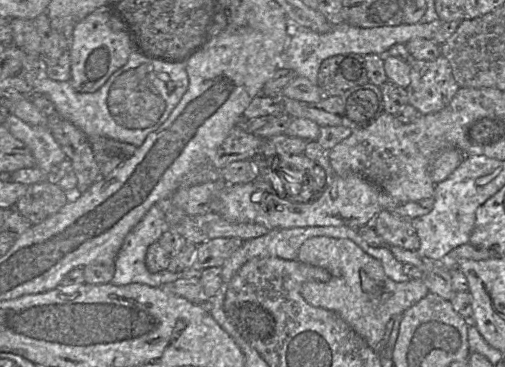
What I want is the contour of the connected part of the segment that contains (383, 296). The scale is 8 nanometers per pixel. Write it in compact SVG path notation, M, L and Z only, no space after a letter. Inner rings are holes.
M316 236L304 241L297 260L320 267L329 274L327 281L306 282L301 287L304 300L319 308L336 313L371 347L383 339L391 318L403 314L428 293L423 275L405 282L395 282L384 272L379 260L364 252L353 241L344 238Z

